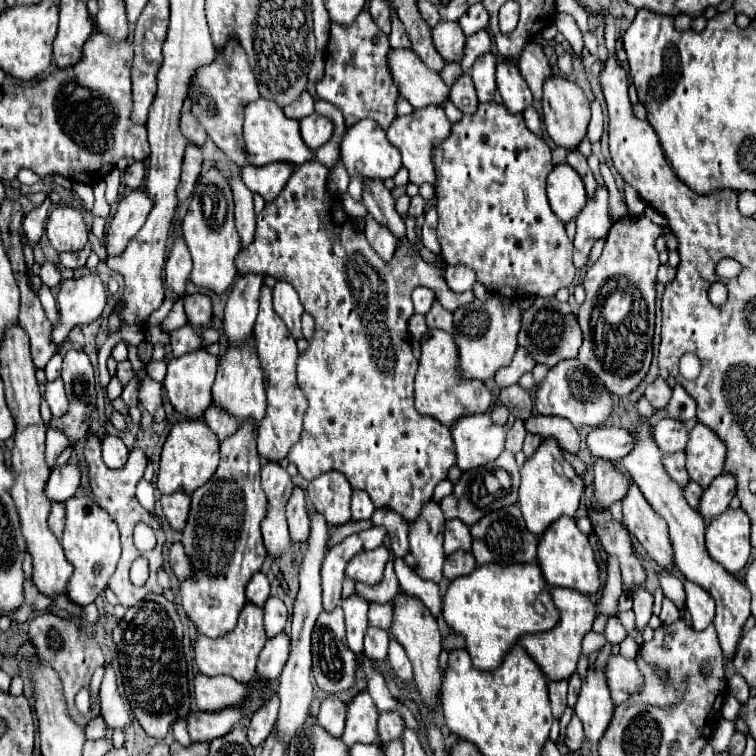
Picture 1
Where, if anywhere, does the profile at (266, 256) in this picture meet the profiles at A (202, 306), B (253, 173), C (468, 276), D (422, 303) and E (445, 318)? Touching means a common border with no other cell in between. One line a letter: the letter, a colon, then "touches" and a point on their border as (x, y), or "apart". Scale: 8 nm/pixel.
A: apart
B: touches (282, 188)
C: touches (450, 288)
D: touches (431, 290)
E: touches (443, 306)

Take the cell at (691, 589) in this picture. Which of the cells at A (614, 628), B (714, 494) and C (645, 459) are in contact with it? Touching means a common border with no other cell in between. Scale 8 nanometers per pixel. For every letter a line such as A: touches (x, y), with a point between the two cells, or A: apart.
A: apart
B: apart
C: touches (707, 592)

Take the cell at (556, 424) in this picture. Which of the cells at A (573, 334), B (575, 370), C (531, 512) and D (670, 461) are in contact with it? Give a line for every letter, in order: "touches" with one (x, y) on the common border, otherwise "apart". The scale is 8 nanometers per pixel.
A: apart
B: touches (558, 416)
C: touches (556, 441)
D: apart

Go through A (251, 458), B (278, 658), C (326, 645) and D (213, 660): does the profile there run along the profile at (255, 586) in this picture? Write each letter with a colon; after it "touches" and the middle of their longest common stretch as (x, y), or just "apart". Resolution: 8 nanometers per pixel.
A: touches (247, 583)
B: apart
C: apart
D: touches (254, 604)

